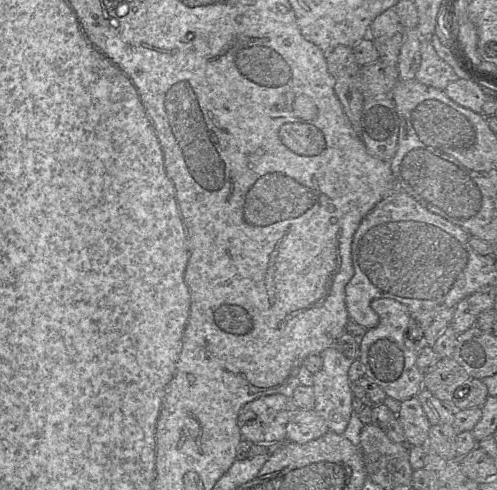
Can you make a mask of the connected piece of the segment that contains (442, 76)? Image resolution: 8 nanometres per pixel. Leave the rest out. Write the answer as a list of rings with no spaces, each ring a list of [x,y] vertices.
[[[422,38],[420,47],[421,62],[415,79],[427,86],[445,90],[447,85],[459,79],[452,67],[436,53],[431,38]]]

